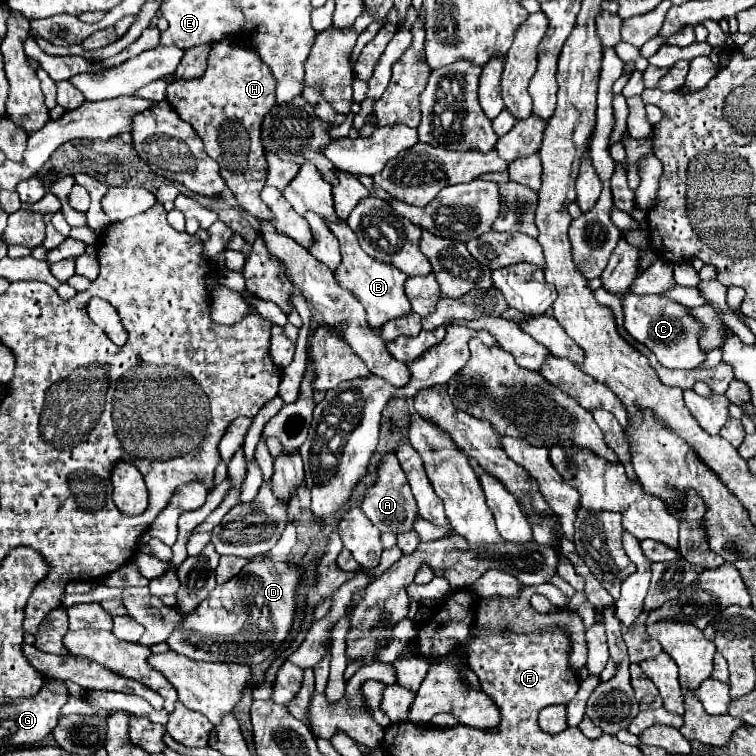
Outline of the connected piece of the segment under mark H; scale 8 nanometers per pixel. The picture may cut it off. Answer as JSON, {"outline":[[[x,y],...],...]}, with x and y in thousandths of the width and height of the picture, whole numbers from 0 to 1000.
{"outline":[[[308,54],[282,57],[278,69],[269,102],[224,110],[221,134],[263,176],[274,205],[290,216],[316,274],[345,292],[361,295],[358,276],[343,261],[353,237],[353,213],[343,179],[348,152],[364,139],[364,102],[337,67],[311,62]]]}

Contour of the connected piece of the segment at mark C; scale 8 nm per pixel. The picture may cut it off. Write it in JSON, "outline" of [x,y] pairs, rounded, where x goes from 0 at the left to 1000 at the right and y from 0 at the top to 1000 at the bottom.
{"outline":[[[829,390],[824,396],[827,406],[827,435],[832,443],[851,456],[856,456],[869,478],[882,488],[922,488],[935,467],[925,456],[925,443],[930,438],[930,427],[925,427],[906,403],[893,401],[874,390]]]}

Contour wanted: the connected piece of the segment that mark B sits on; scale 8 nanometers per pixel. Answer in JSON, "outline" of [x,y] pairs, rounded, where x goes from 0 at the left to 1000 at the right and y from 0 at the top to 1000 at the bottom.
{"outline":[[[435,295],[433,300],[448,316],[451,337],[454,337],[454,348],[451,348],[448,358],[443,358],[443,369],[448,372],[448,377],[454,382],[464,385],[483,403],[488,433],[491,435],[501,435],[504,430],[509,430],[517,422],[541,417],[544,414],[544,401],[541,401],[541,396],[536,390],[538,364],[530,356],[525,356],[522,351],[517,351],[517,348],[504,348],[504,345],[488,340],[478,329],[478,324],[472,319],[472,311],[456,295]]]}

